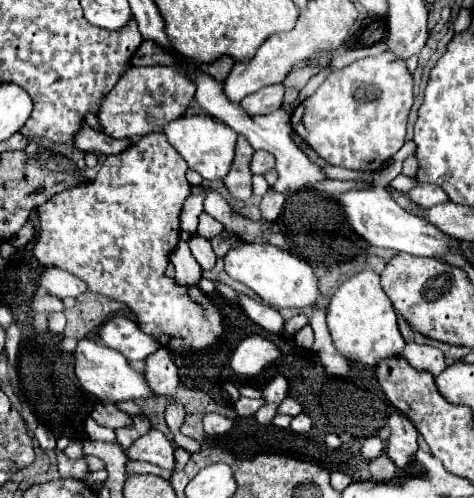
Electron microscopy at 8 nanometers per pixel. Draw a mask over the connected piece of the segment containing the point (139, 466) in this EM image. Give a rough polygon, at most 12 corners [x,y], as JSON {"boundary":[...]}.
{"boundary":[[128,459],[127,475],[152,474],[170,479],[170,471],[146,461]]}

